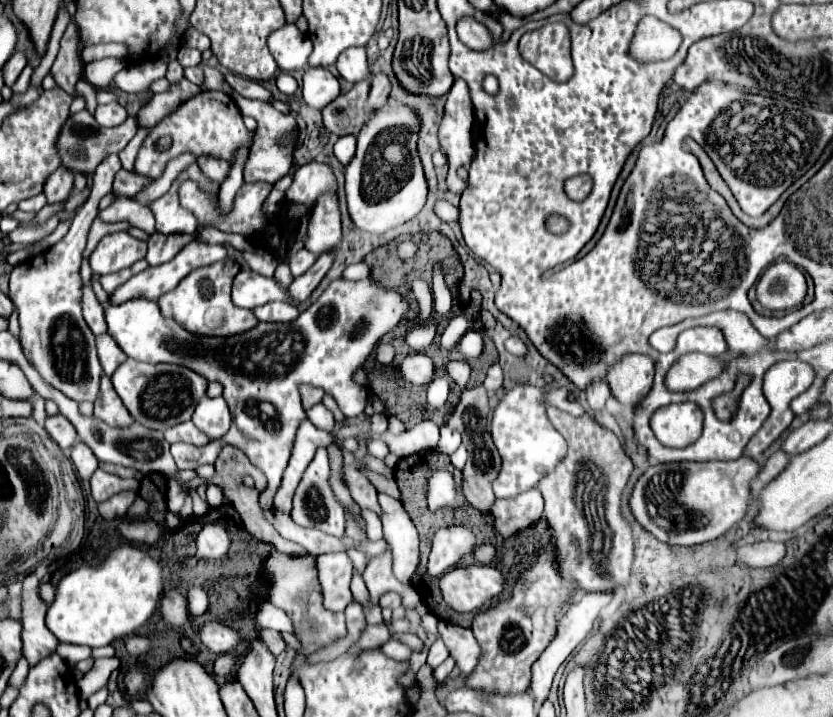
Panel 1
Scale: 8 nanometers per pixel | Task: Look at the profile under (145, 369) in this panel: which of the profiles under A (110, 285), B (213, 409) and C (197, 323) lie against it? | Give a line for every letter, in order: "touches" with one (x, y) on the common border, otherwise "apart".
A: apart
B: touches (196, 407)
C: apart

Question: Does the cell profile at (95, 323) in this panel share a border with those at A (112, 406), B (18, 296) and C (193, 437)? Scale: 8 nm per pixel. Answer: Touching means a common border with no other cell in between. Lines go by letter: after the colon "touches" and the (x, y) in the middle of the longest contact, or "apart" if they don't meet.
A: apart
B: touches (82, 315)
C: apart

